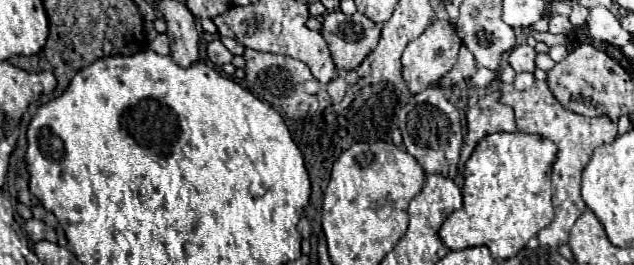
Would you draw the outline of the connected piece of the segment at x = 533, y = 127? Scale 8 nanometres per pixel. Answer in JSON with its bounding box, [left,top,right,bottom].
[499,79,617,249]

